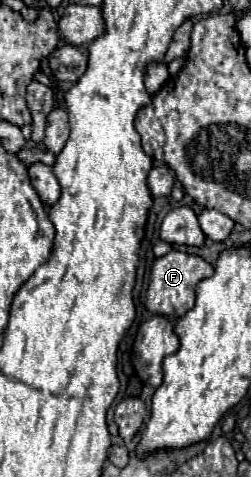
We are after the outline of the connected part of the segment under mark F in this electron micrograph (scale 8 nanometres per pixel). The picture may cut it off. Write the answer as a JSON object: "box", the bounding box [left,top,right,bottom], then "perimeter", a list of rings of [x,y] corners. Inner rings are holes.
{"box":[146,250,214,318],"perimeter":[[[170,250],[166,256],[160,256],[152,264],[150,284],[146,292],[146,308],[152,314],[162,314],[168,318],[180,318],[194,306],[196,284],[214,274],[214,268],[200,256],[186,254],[180,250]]]}

